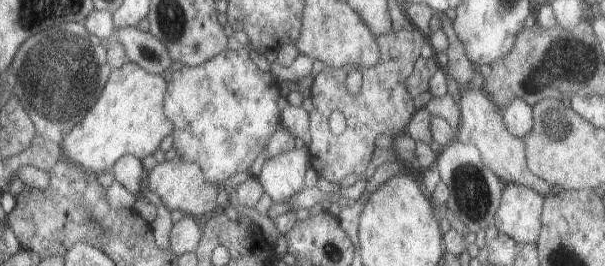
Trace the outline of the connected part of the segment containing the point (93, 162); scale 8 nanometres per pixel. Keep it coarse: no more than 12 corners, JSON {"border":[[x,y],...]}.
{"border":[[135,61],[65,137],[97,175],[155,155],[175,129],[169,81]]}

